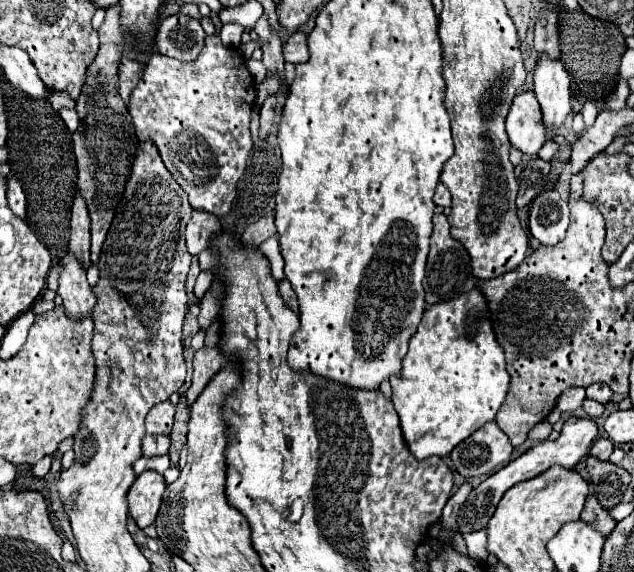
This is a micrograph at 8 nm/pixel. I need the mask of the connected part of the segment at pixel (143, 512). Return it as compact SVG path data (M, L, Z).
M152 470L136 476L134 484L130 486L130 490L128 490L130 516L136 520L136 524L142 530L146 526L154 524L158 510L160 510L164 490L166 490L164 476L158 472L152 472Z

